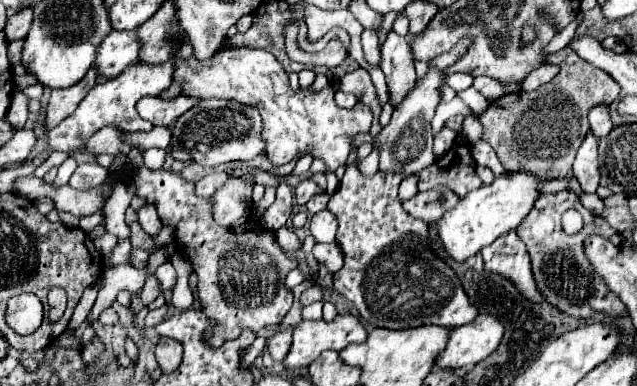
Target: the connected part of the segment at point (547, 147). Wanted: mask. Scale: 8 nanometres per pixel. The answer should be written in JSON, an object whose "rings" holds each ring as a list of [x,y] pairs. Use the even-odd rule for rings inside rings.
{"rings":[[[568,46],[552,54],[548,62],[560,66],[560,72],[554,80],[534,92],[514,92],[514,96],[498,98],[488,106],[484,114],[478,116],[484,128],[482,140],[486,140],[496,150],[500,162],[508,170],[520,168],[522,172],[534,172],[534,176],[538,174],[538,180],[542,182],[570,176],[574,156],[586,132],[590,130],[590,108],[600,104],[612,104],[620,92],[618,84],[610,76],[606,76],[606,72],[598,70],[586,60],[580,60],[580,56]]]}

